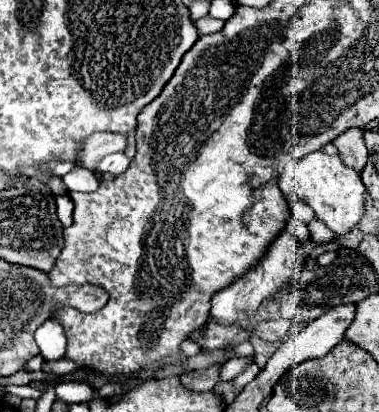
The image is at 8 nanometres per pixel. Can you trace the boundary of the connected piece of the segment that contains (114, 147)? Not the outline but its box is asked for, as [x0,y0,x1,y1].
[74,133,126,169]

